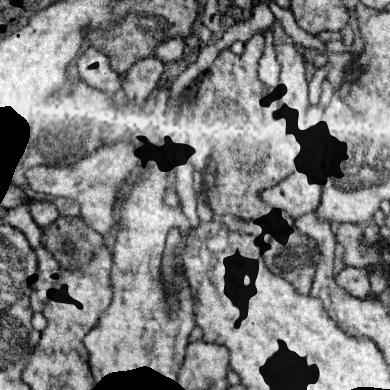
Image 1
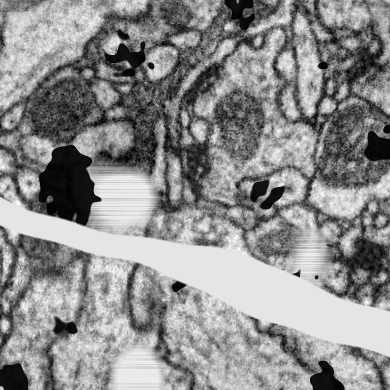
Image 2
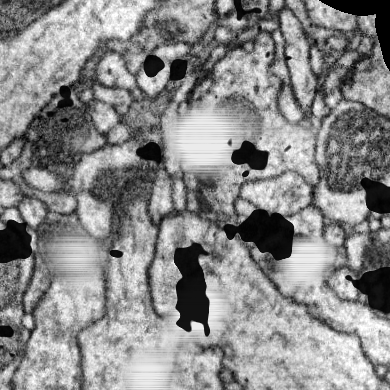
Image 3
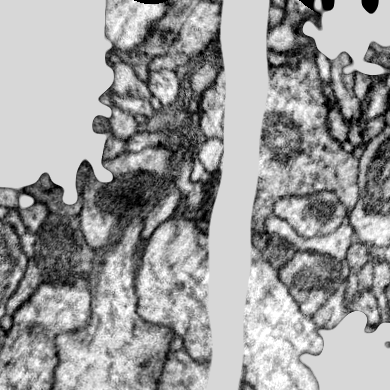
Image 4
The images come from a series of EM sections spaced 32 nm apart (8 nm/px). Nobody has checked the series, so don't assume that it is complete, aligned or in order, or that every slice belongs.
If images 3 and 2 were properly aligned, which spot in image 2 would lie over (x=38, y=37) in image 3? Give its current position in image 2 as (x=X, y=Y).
(x=50, y=10)

